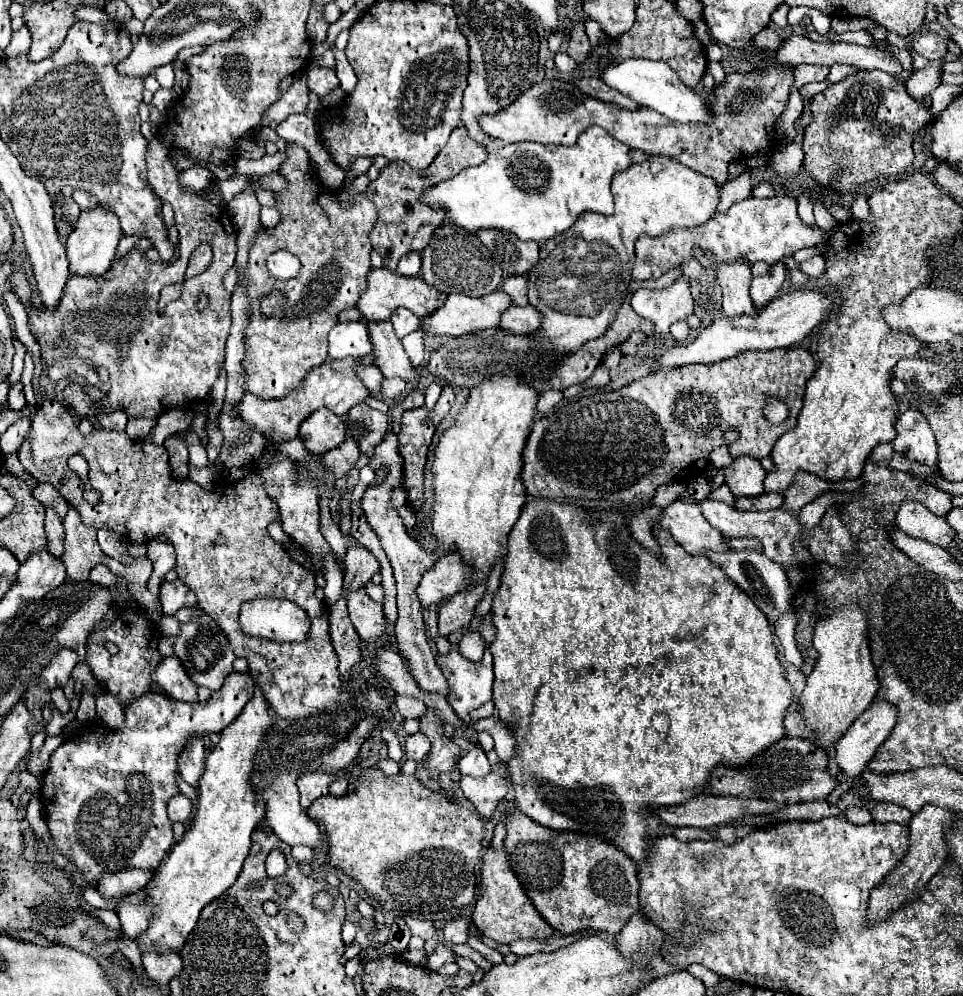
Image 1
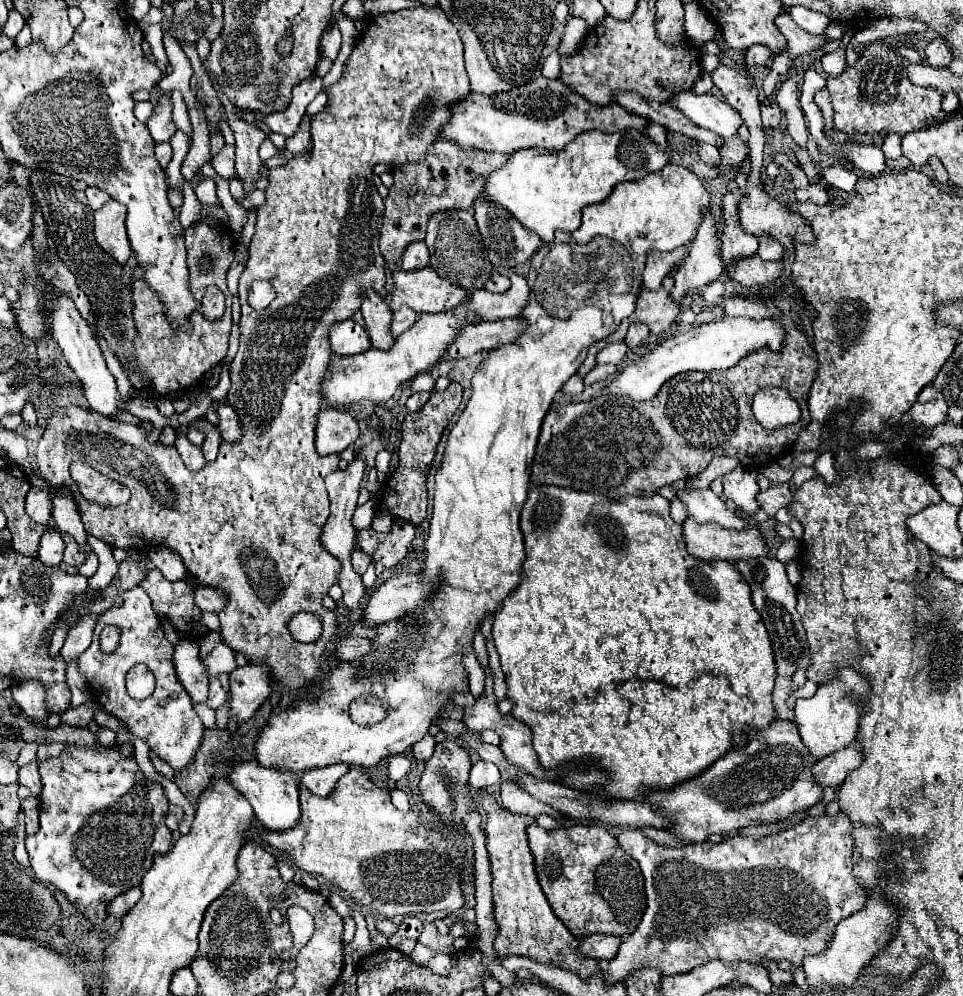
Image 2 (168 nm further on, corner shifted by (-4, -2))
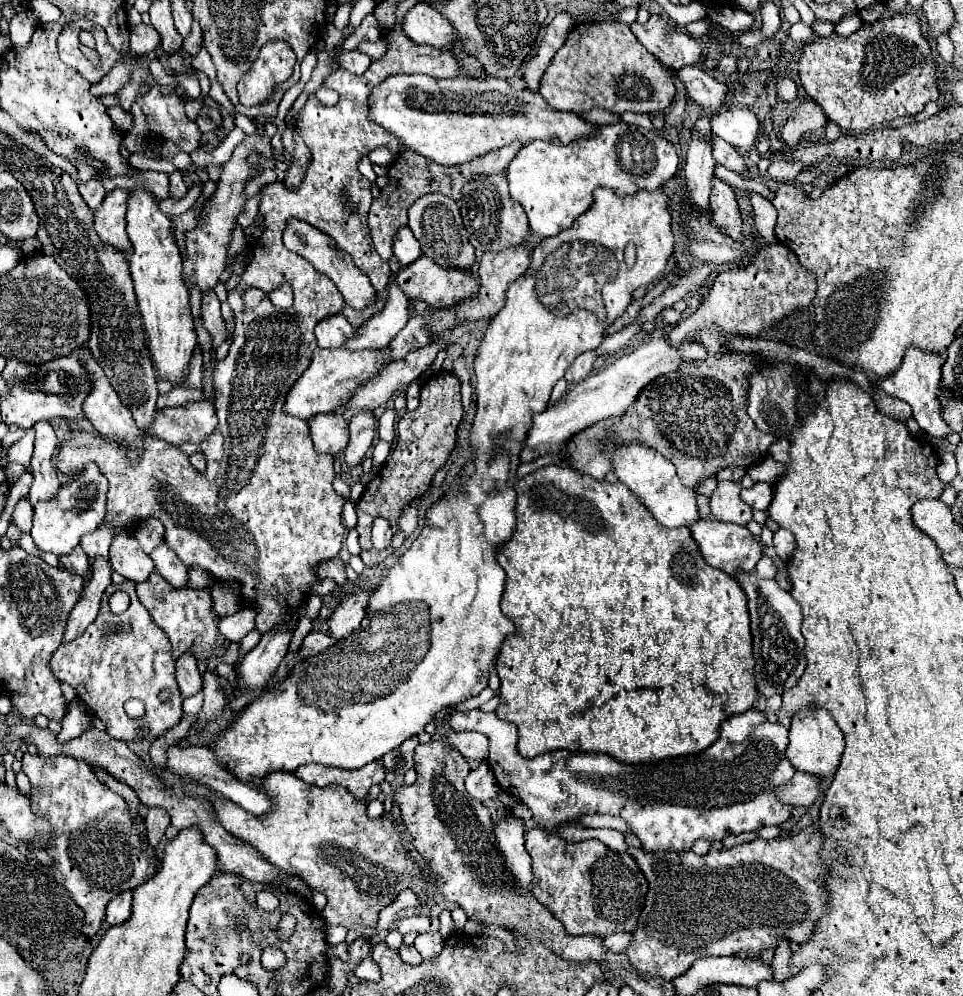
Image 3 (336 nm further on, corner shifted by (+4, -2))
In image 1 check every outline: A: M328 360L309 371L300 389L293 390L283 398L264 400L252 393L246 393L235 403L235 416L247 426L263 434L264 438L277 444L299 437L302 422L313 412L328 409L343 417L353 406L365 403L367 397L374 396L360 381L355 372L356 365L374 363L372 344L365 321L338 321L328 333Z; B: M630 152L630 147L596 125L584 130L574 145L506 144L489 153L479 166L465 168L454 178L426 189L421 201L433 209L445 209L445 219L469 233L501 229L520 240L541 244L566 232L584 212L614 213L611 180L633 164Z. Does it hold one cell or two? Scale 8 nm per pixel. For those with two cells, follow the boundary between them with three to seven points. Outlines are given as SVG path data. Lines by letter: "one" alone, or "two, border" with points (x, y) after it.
A: two, border (370, 355), (358, 358), (343, 357), (328, 360)
B: one

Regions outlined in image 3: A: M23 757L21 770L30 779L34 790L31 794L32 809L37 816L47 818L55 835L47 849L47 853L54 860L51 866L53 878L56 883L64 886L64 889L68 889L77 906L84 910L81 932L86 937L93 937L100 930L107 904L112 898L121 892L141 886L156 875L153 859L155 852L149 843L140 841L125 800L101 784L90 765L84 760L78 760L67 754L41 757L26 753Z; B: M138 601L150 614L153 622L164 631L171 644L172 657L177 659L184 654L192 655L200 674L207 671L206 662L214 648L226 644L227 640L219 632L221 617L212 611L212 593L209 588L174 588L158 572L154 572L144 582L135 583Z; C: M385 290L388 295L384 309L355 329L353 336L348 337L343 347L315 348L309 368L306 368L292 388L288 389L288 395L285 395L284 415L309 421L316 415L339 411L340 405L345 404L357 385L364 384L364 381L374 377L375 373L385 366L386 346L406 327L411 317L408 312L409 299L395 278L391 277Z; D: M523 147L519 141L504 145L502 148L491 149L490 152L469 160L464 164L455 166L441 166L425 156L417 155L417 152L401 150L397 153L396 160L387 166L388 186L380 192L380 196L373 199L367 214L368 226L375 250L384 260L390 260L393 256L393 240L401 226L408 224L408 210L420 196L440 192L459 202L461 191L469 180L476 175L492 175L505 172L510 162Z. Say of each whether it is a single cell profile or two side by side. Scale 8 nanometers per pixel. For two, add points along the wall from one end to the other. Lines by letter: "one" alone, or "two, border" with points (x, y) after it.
A: one
B: one
C: two, border (343, 347), (354, 351), (379, 350), (381, 348), (385, 350)
D: one

